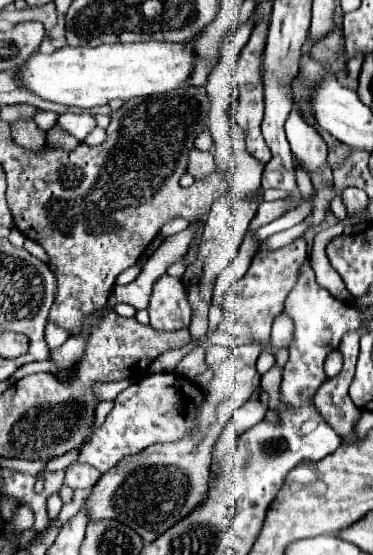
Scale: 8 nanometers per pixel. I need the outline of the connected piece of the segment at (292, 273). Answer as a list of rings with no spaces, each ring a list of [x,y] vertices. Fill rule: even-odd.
[[[298,237],[286,247],[280,249],[260,249],[254,259],[250,269],[242,279],[238,279],[232,289],[228,291],[224,305],[228,309],[226,321],[212,333],[206,341],[202,341],[198,347],[194,347],[176,367],[176,373],[188,377],[194,381],[194,377],[200,373],[200,367],[204,365],[204,355],[206,349],[212,345],[224,345],[224,347],[238,347],[248,341],[258,341],[262,344],[270,343],[272,321],[274,317],[284,309],[284,301],[294,287],[294,279],[298,277],[298,267],[308,259],[306,253],[306,241]],[[264,319],[266,322],[264,322]]]

